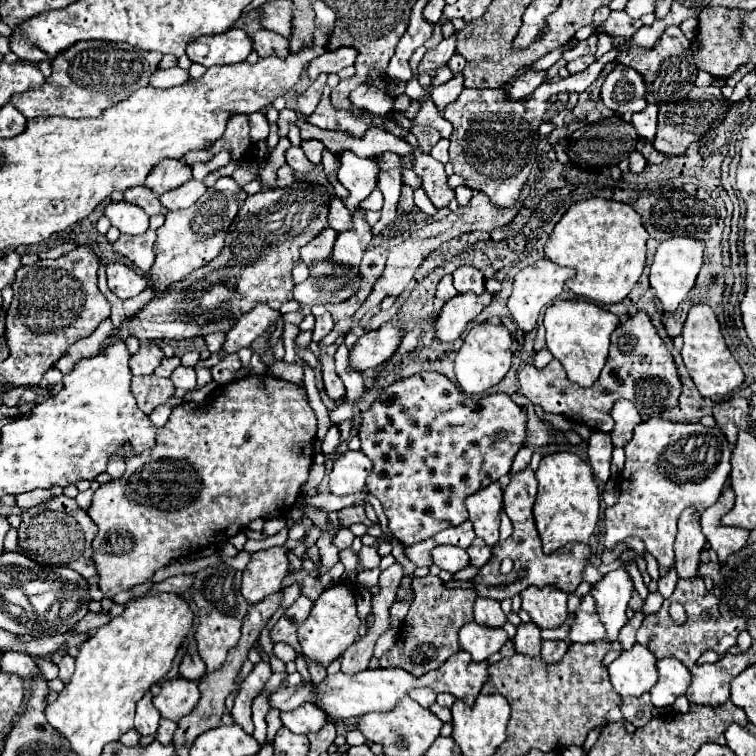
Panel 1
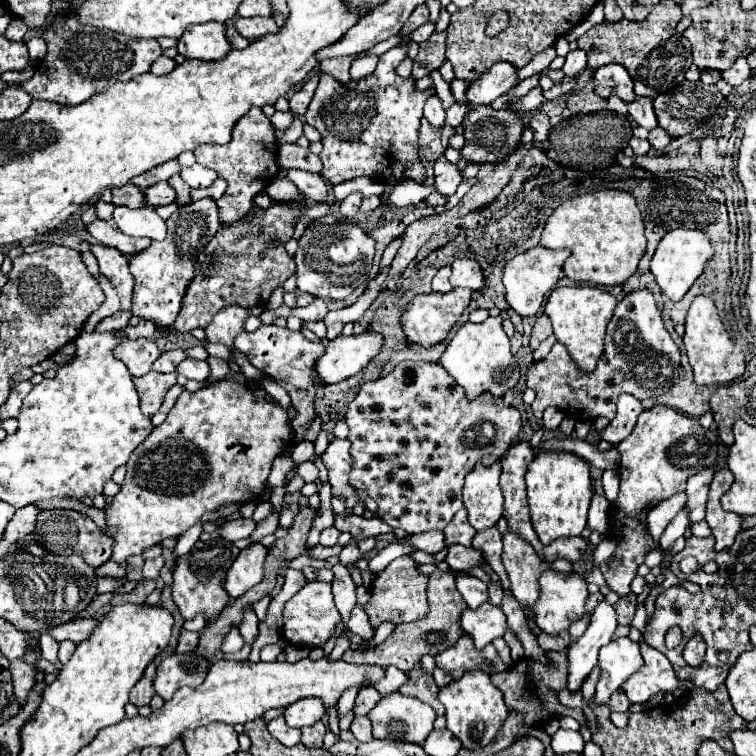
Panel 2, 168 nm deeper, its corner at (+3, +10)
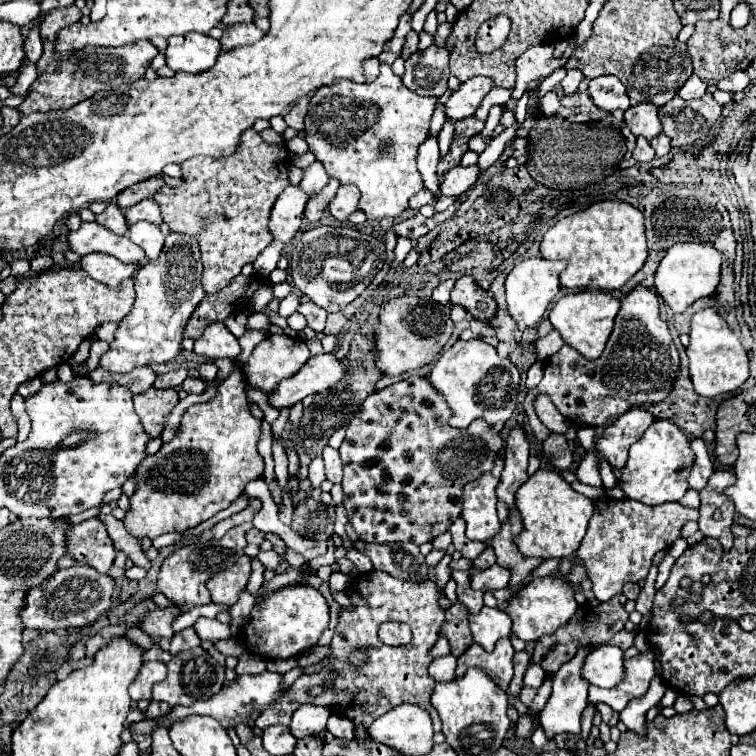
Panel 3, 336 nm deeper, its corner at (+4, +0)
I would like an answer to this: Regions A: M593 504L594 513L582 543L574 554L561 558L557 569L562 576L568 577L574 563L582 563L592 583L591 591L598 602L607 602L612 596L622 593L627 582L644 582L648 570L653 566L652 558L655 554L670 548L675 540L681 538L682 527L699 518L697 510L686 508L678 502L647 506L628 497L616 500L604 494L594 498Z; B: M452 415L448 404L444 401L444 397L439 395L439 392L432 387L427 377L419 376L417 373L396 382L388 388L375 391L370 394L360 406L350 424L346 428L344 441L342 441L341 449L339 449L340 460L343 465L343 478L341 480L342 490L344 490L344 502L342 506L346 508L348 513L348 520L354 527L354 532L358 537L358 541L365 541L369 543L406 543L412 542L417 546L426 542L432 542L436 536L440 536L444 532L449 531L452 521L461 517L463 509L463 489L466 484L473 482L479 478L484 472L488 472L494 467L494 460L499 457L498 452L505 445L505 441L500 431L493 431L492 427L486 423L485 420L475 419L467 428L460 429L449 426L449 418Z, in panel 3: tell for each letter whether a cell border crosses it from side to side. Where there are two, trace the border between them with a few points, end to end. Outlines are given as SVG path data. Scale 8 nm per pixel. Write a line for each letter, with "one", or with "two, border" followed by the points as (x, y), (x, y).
A: one
B: one

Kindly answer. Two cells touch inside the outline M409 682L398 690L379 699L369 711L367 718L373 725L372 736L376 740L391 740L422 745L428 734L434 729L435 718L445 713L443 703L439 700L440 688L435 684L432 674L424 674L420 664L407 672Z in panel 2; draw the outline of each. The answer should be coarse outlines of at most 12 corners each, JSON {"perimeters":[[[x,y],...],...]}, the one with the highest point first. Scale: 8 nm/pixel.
{"perimeters":[[[420,664],[407,672],[398,691],[431,706],[437,716],[445,708],[433,675]],[[398,690],[367,718],[376,740],[422,745],[437,714]]]}

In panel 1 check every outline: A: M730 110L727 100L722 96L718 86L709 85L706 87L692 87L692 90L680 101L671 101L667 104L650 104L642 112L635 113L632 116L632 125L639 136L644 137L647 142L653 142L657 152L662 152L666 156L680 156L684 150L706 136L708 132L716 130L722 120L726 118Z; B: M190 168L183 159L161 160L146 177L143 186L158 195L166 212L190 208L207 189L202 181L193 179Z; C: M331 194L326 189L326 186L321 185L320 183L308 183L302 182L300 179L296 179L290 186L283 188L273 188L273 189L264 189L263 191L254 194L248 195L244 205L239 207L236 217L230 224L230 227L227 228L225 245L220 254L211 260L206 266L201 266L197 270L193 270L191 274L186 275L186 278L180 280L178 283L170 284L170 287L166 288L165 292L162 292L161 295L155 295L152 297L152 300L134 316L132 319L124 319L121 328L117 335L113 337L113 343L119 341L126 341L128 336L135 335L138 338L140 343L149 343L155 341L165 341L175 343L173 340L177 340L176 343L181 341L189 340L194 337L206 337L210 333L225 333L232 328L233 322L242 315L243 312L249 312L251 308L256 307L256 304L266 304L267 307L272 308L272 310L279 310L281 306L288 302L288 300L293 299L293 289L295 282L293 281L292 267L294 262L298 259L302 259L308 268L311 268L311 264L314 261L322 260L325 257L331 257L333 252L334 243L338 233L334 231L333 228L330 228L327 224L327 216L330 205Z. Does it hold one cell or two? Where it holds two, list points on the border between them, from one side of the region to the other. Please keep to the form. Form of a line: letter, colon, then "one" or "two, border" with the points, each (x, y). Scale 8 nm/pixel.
A: two, border (658, 105), (656, 123), (653, 141)
B: two, border (192, 179), (173, 189), (169, 189), (159, 197)
C: two, border (328, 226), (324, 227), (299, 250), (300, 258)

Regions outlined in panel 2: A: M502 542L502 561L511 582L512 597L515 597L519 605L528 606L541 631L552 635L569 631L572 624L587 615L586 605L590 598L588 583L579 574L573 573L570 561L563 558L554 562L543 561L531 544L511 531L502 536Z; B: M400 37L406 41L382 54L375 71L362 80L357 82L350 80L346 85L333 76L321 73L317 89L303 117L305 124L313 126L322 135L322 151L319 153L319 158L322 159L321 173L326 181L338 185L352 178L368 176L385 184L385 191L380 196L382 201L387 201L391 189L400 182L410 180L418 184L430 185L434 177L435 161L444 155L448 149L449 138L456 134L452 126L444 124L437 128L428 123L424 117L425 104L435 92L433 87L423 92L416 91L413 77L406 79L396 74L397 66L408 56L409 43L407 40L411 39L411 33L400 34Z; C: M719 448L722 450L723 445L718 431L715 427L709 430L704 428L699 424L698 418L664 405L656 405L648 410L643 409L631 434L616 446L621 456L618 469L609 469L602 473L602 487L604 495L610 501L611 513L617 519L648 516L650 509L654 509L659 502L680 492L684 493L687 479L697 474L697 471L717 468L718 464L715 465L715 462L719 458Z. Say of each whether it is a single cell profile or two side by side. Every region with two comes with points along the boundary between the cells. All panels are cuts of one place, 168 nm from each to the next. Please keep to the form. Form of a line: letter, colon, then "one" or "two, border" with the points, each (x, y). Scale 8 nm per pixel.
A: two, border (572, 573), (563, 574), (554, 569), (546, 569), (538, 578), (538, 598), (528, 606)
B: two, border (423, 116), (417, 132), (417, 155), (425, 172), (425, 179), (421, 182)
C: two, border (617, 470), (619, 479), (618, 490), (616, 496), (610, 501)

